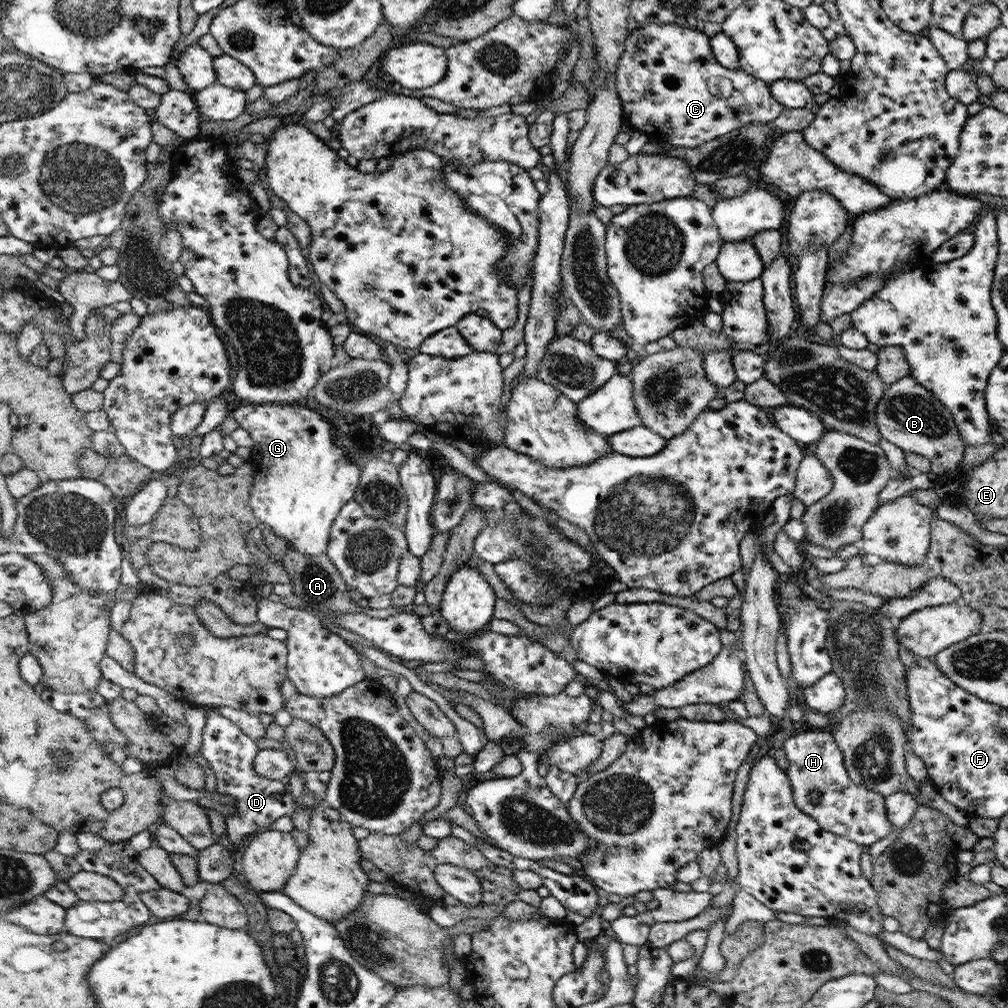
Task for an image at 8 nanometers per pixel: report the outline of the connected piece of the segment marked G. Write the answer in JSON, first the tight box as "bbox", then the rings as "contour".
{"bbox":[233,404,362,554],"contour":[[[249,404],[233,413],[239,427],[247,430],[252,437],[253,474],[249,503],[253,513],[265,526],[271,528],[276,536],[285,538],[289,546],[304,554],[327,553],[333,524],[336,523],[341,508],[354,500],[359,487],[362,464],[353,462],[347,452],[335,444],[332,437],[332,423],[299,404]]]}

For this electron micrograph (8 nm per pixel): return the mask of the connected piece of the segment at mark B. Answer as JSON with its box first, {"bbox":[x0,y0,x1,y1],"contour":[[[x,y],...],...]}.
{"bbox":[875,375,966,477],"contour":[[[911,375],[886,387],[875,414],[881,438],[895,444],[905,453],[914,452],[928,458],[931,470],[937,475],[944,477],[959,470],[966,444],[955,428],[952,413]]]}

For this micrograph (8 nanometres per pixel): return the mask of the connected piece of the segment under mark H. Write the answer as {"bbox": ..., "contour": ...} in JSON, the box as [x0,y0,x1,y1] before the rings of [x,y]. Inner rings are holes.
{"bbox":[783,729,896,847],"contour":[[[812,729],[791,735],[786,740],[783,748],[788,758],[788,768],[785,770],[789,776],[792,785],[793,799],[805,813],[815,817],[816,822],[828,832],[836,833],[837,835],[848,837],[848,840],[858,844],[870,847],[874,842],[886,838],[888,834],[896,831],[895,826],[890,822],[886,814],[885,797],[874,790],[868,790],[863,786],[854,784],[848,776],[846,767],[844,766],[844,756],[834,737],[831,733],[827,733],[821,729]],[[817,790],[819,792],[819,801],[813,803],[810,798],[810,793]]]}

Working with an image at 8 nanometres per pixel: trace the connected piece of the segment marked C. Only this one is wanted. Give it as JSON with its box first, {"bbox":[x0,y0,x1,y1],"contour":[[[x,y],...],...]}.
{"bbox":[617,24,786,148],"contour":[[[648,24],[630,31],[626,50],[618,62],[617,92],[622,99],[625,126],[646,136],[649,141],[666,143],[672,147],[696,148],[728,135],[748,124],[771,122],[778,119],[786,105],[772,96],[770,84],[743,69],[732,69],[716,60],[711,49],[711,38],[701,27],[681,24]]]}

